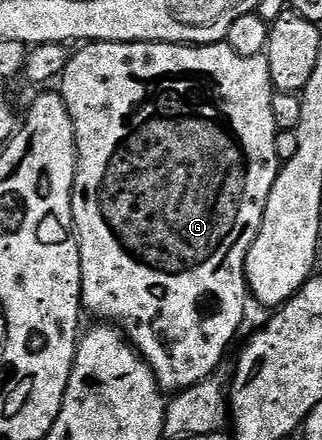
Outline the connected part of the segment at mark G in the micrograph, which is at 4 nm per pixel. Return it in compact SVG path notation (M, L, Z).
M92 41L92 42L89 42L89 43L86 43L86 44L83 44L83 45L82 45L82 46L81 46L81 48L79 48L79 49L82 49L82 50L80 50L80 51L79 51L79 53L77 53L77 52L75 52L75 53L74 53L74 54L73 54L73 56L71 56L71 59L70 59L70 61L69 61L69 62L68 62L68 64L67 64L67 65L66 65L66 70L65 70L65 71L64 71L64 72L63 72L63 73L62 73L62 75L61 75L61 78L60 78L60 84L62 84L62 86L60 86L60 92L61 92L61 94L62 94L62 100L63 100L63 101L65 101L65 103L66 103L66 110L67 110L67 111L69 111L69 112L70 112L70 118L71 118L71 119L72 119L72 123L73 123L73 124L74 124L74 142L75 142L75 143L77 143L77 145L78 145L78 171L77 171L77 173L75 173L75 175L74 175L74 227L75 227L75 230L76 230L76 236L77 236L77 239L78 239L78 250L79 250L79 251L80 251L80 255L81 255L81 256L82 256L82 307L83 307L83 310L85 310L85 312L86 312L86 313L87 313L87 314L89 314L89 313L91 313L91 315L92 315L92 316L94 316L94 317L98 317L98 318L94 318L94 319L101 319L101 320L102 320L102 321L103 321L103 322L106 322L106 323L113 323L113 324L114 324L114 325L115 325L115 326L118 326L118 325L123 325L123 327L124 327L124 328L126 328L126 330L124 330L124 333L125 333L125 336L126 336L126 337L127 337L127 338L128 338L128 340L129 340L129 342L130 342L130 344L131 344L131 345L133 345L133 346L134 346L134 348L135 348L135 349L137 349L137 350L138 350L138 352L139 352L139 353L141 353L141 354L142 354L142 357L143 357L143 358L144 358L144 359L145 359L145 361L146 361L146 362L148 362L148 363L149 363L149 365L150 365L150 369L151 369L151 371L152 371L152 372L153 372L153 373L154 373L154 374L155 374L155 375L156 375L156 379L157 379L157 380L158 380L158 384L159 384L159 385L161 385L161 386L162 386L162 388L163 388L163 390L166 390L166 391L171 391L171 390L170 390L170 389L174 389L174 390L173 390L173 391L181 391L181 390L184 390L184 389L190 389L190 388L191 388L191 387L192 387L192 386L194 386L194 385L199 385L199 383L200 383L200 382L201 382L201 381L204 381L204 380L206 380L206 378L208 378L208 377L213 377L213 376L215 376L215 374L217 374L217 373L218 373L218 372L219 372L219 371L218 371L218 370L217 370L217 369L218 369L218 364L220 364L220 363L221 363L221 361L222 361L222 356L224 356L224 355L225 355L225 353L226 353L226 348L228 348L228 347L229 347L229 345L230 345L230 340L232 340L232 339L233 339L233 337L234 337L234 336L236 336L236 335L237 335L237 333L238 333L238 328L240 328L240 327L241 327L241 325L242 325L242 320L244 320L244 319L245 319L245 317L246 317L246 299L247 299L247 300L248 300L248 288L247 288L247 282L246 282L246 260L247 260L247 259L248 259L248 255L249 255L249 251L250 251L250 249L251 249L251 248L252 248L252 247L253 247L253 243L254 243L254 241L255 241L255 240L256 240L256 239L257 239L257 235L258 235L258 232L259 232L259 231L261 231L261 225L262 225L262 220L263 220L263 219L264 219L264 215L265 215L265 207L266 207L266 204L267 204L267 203L268 203L268 199L269 199L269 193L270 193L270 192L271 192L271 191L272 191L272 189L273 189L273 184L274 184L274 183L276 183L276 179L277 179L277 177L278 177L278 172L279 172L279 168L280 168L280 162L279 162L279 160L278 160L278 152L277 152L277 151L276 151L276 139L277 139L277 138L278 138L278 134L279 134L279 132L280 132L280 130L279 130L279 127L278 127L278 124L277 124L277 123L276 123L276 119L275 119L275 118L274 118L274 94L275 94L275 92L276 92L276 90L275 90L275 88L274 88L274 84L273 84L273 83L272 83L272 79L271 79L271 78L270 78L270 59L269 59L269 56L266 56L266 55L259 55L259 56L257 56L257 57L245 57L245 56L244 56L244 55L240 55L240 54L239 54L239 53L238 53L238 52L236 52L236 51L235 51L235 50L234 50L234 49L233 49L233 47L232 47L232 46L231 46L231 45L229 45L229 43L215 43L215 44L213 44L213 45L184 45L184 44L181 44L181 43L171 43L171 42L169 42L169 41L147 41L147 42L144 42L144 41Z

